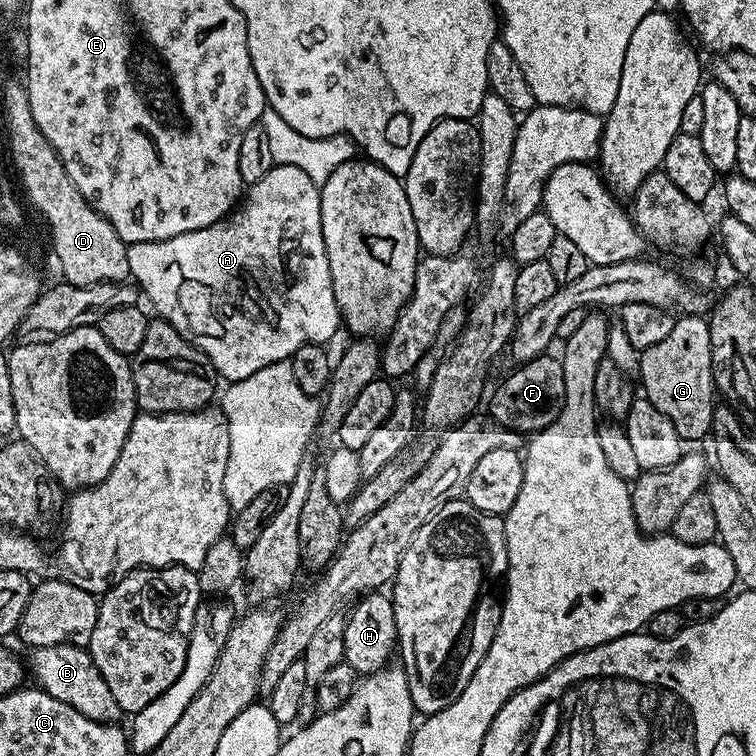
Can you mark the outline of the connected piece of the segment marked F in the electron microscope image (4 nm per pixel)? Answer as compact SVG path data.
M545 354L533 360L523 361L492 392L492 401L486 408L491 416L503 426L521 434L541 432L558 414L566 398L566 378L559 359L552 354Z

